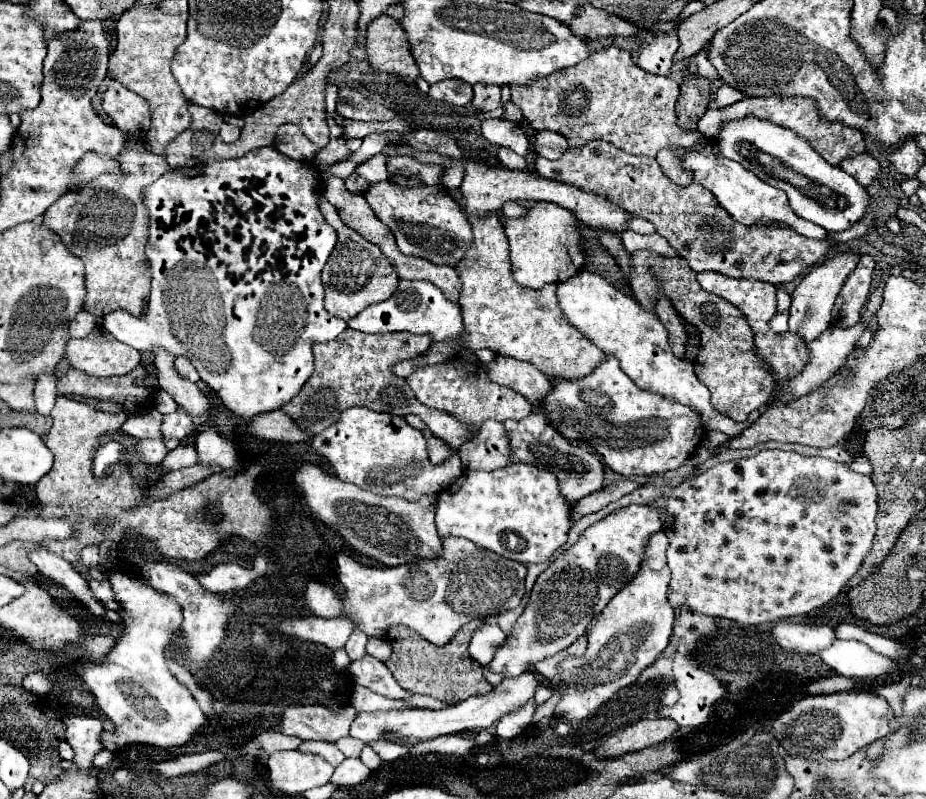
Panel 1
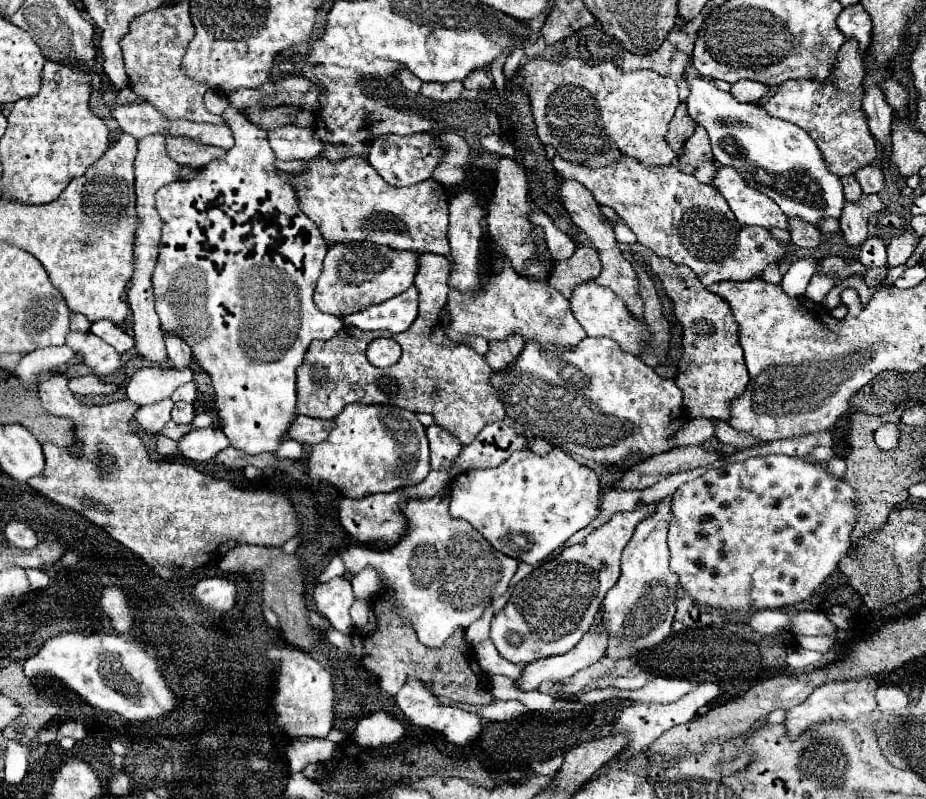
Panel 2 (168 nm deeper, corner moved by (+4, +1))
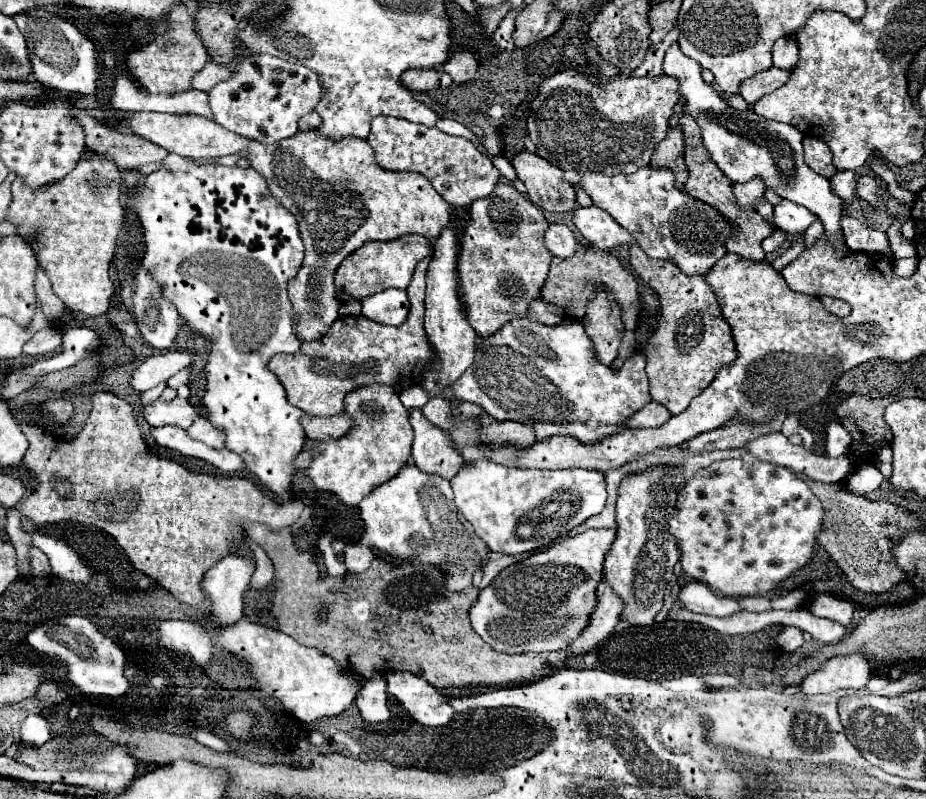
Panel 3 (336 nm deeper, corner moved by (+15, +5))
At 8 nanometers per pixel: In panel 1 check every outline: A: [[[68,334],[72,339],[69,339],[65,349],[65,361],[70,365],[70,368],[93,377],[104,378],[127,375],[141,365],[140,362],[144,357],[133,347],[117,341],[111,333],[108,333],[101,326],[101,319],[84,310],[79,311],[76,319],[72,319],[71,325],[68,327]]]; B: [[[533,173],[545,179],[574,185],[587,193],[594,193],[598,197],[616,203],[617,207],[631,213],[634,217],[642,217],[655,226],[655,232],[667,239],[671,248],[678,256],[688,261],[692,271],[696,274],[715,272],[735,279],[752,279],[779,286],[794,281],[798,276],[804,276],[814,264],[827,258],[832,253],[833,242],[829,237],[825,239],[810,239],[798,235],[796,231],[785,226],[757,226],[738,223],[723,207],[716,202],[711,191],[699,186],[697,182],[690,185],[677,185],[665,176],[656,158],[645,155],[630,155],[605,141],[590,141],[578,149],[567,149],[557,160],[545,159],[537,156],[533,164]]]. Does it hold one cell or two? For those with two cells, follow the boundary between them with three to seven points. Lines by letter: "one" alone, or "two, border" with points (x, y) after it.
A: two, border (100, 325), (96, 326), (84, 337), (72, 338)
B: one

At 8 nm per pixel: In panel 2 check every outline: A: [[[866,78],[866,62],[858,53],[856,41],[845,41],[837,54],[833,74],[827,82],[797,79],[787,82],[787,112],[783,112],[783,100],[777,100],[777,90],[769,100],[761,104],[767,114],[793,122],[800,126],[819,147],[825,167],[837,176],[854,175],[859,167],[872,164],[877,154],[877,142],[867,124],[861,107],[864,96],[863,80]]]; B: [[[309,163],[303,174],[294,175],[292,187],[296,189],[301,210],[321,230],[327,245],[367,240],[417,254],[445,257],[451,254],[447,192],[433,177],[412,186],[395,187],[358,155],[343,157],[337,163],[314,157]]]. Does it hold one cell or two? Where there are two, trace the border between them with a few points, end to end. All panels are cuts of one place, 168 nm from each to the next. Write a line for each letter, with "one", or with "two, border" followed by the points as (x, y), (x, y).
A: one
B: one

